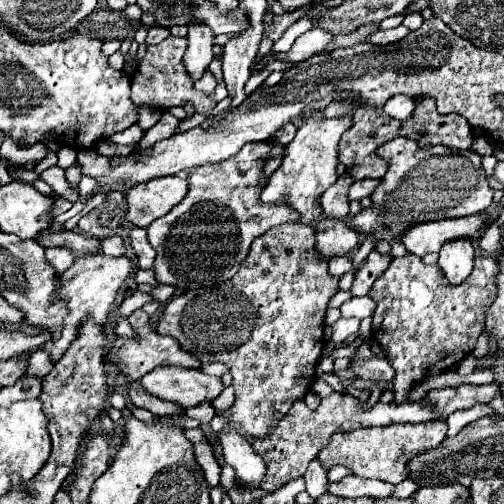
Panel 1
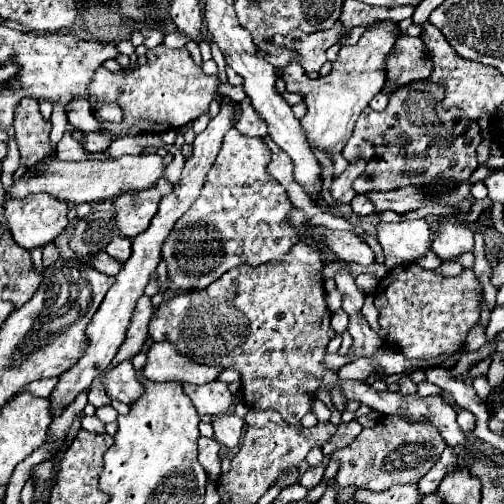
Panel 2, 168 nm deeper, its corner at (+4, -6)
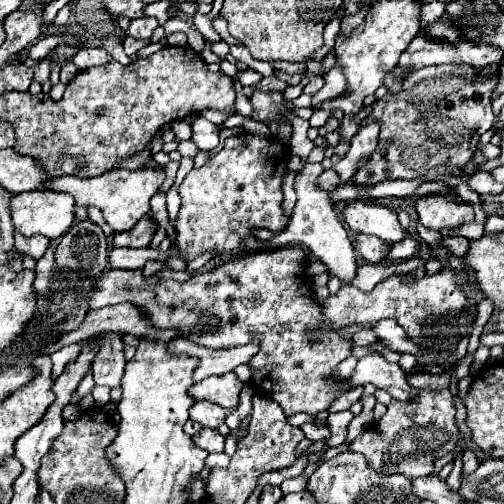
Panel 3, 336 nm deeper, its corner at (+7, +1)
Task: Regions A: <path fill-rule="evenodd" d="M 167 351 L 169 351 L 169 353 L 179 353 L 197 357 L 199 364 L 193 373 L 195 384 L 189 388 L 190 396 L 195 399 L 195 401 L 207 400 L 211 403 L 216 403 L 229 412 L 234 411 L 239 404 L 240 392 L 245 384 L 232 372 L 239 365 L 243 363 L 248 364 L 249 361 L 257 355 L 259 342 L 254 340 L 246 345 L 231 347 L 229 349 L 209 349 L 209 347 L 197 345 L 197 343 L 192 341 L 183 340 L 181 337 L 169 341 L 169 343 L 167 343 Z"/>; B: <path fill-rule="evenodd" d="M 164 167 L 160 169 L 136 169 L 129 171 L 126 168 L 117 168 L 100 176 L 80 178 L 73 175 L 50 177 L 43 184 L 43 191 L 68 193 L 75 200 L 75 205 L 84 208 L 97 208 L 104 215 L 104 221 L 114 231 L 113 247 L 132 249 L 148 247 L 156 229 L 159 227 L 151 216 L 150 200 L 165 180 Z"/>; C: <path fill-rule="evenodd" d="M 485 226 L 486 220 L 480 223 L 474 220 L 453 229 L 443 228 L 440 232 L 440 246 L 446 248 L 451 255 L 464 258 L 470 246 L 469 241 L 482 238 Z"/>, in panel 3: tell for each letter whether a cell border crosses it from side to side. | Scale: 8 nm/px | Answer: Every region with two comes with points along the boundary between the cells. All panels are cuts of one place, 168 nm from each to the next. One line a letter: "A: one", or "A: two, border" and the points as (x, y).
A: two, border (231, 372), (203, 378), (195, 383)
B: two, border (149, 213), (145, 214), (128, 230), (114, 234)
C: two, border (441, 237), (464, 236), (469, 240)

